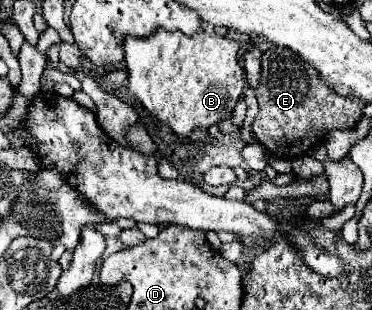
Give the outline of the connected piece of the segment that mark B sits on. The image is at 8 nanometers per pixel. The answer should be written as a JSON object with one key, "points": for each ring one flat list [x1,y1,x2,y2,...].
{"points":[[159,28,155,34,147,38,125,38,123,42,123,62,127,70,127,94,137,98,143,108,161,124,169,124,173,134,181,138,191,138,195,128,209,128,231,118,237,100,245,90,245,72,237,62,239,44,225,36,217,34,195,34,187,36,181,32,167,32]]}

